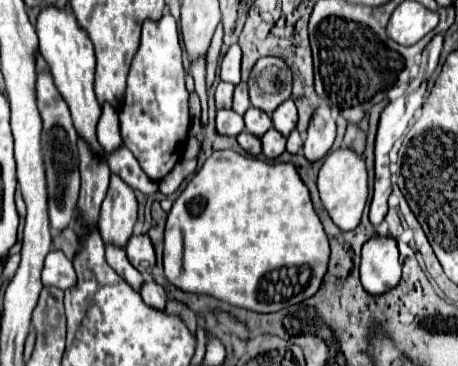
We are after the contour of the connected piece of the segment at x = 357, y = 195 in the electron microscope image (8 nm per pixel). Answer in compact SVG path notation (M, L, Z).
M339 148L333 150L325 156L323 166L319 170L319 178L317 178L317 188L323 200L323 206L327 208L329 216L333 218L333 222L341 228L341 230L355 230L355 226L361 222L361 214L367 202L367 168L365 168L365 160L351 148Z

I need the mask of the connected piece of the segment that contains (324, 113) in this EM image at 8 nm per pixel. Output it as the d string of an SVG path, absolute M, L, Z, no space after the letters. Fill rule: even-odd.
M321 104L309 122L307 140L303 144L305 158L311 162L323 158L331 150L333 140L335 140L335 120L331 118L329 106Z

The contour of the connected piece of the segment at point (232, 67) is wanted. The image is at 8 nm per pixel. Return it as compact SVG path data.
M233 44L227 50L227 54L221 58L221 66L219 66L221 80L231 82L231 84L239 84L239 80L241 80L239 68L241 68L241 48L239 48L239 44Z

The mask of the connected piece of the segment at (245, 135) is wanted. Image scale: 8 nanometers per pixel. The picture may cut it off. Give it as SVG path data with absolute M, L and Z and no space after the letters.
M241 132L241 134L237 136L237 142L239 142L239 146L241 146L245 152L249 152L249 154L253 154L253 156L259 156L259 154L261 154L261 140L259 140L257 136L253 136L253 134L249 134L249 132Z

